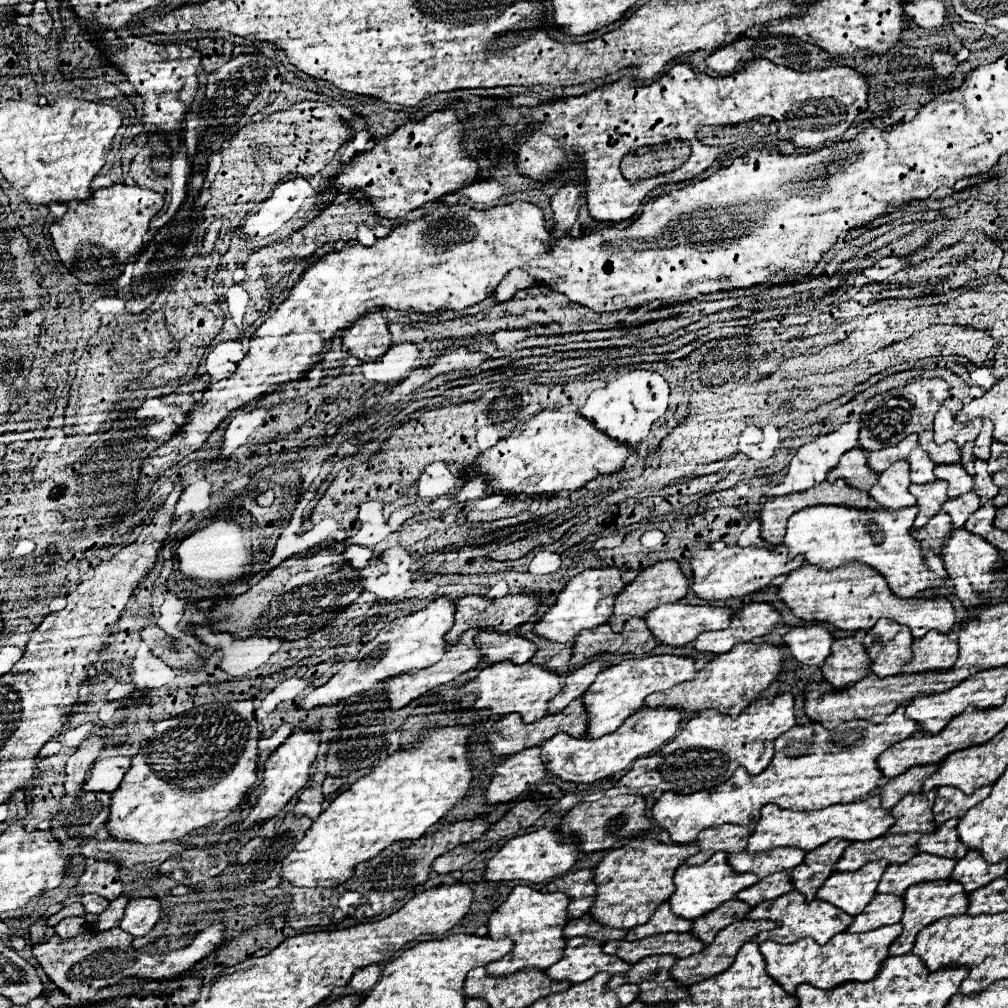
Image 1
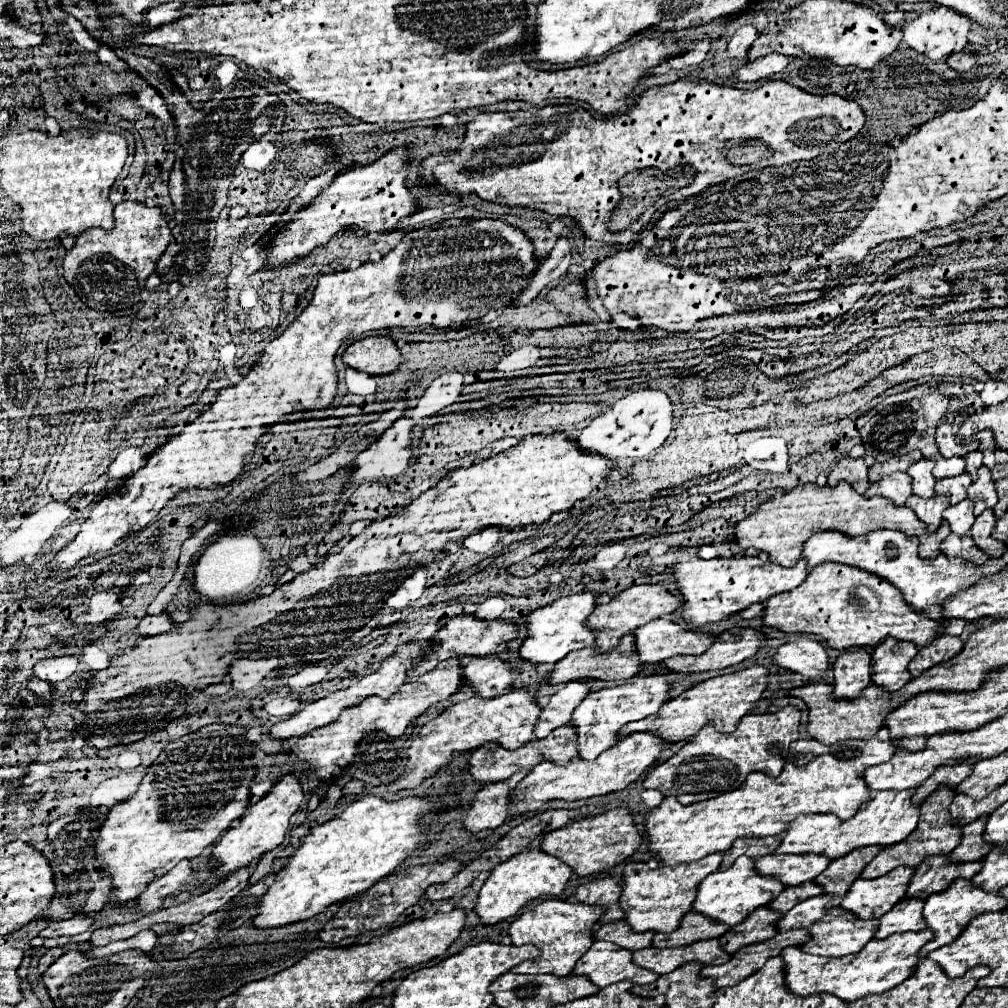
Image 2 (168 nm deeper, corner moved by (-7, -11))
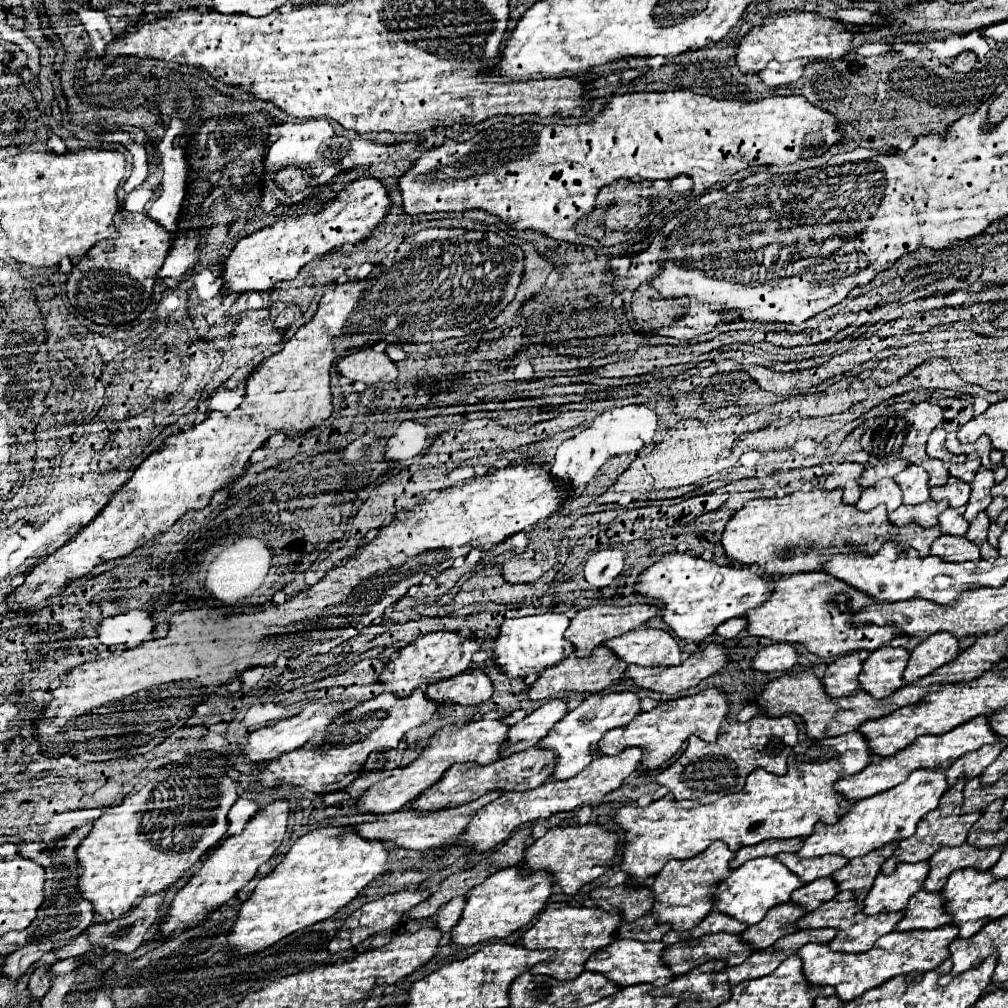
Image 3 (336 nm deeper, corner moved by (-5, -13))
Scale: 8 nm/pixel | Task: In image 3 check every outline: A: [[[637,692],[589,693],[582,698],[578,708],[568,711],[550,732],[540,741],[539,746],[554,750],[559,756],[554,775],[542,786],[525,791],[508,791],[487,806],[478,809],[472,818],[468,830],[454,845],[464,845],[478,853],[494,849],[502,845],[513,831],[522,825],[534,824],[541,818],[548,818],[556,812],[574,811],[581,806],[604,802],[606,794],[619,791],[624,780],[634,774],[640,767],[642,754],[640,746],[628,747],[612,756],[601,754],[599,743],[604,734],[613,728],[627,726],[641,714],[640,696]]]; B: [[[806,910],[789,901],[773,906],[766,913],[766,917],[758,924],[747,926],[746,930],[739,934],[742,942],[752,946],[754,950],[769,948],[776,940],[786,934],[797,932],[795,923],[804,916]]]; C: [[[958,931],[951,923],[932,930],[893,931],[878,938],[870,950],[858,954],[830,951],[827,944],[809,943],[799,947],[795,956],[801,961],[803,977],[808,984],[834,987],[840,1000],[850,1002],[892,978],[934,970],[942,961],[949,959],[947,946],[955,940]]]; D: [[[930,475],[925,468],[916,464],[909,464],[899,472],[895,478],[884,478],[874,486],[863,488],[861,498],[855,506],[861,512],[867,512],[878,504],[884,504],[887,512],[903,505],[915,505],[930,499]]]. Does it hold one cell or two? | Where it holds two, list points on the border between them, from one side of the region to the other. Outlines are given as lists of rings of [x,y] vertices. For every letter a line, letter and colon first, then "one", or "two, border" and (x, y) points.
A: two, border (601, 755), (598, 755), (577, 774), (569, 778), (552, 778)
B: one
C: one
D: two, border (894, 478), (901, 489), (903, 504)

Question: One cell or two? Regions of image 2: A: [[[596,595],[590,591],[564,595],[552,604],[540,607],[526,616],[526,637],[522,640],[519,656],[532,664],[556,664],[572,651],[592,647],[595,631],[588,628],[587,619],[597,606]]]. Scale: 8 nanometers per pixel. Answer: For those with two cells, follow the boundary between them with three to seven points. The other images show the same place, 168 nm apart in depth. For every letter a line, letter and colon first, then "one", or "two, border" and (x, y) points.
A: one

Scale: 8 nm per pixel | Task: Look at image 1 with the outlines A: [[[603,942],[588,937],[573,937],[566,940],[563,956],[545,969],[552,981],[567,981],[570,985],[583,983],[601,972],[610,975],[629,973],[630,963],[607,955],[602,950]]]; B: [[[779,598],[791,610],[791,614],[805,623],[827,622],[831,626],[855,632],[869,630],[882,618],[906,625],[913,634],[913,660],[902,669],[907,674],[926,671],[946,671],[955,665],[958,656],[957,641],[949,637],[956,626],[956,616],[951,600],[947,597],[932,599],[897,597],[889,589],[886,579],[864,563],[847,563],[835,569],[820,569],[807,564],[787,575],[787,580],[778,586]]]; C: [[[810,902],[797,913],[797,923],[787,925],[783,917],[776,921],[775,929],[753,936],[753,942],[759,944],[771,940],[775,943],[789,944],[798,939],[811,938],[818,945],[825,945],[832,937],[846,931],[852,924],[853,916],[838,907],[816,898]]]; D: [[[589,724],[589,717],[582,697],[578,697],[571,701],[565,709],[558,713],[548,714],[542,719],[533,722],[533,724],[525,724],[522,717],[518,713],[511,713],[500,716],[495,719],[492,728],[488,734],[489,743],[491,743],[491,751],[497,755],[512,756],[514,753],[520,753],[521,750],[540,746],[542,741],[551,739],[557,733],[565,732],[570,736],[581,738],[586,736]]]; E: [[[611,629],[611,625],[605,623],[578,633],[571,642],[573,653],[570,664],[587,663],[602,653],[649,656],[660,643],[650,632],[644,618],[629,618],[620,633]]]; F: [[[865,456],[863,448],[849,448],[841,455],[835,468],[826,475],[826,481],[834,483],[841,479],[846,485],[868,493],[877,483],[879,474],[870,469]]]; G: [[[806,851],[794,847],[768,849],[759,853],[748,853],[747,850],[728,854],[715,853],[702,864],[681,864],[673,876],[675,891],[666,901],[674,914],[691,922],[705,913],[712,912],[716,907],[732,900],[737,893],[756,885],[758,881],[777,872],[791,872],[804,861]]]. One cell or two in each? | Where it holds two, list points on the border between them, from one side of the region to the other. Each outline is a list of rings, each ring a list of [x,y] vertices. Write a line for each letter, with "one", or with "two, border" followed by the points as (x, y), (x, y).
A: one
B: two, border (948, 634), (930, 629), (924, 635), (914, 639)
C: one
D: one
E: one
F: one
G: two, border (728, 854), (726, 862), (735, 871), (752, 872), (759, 880)

